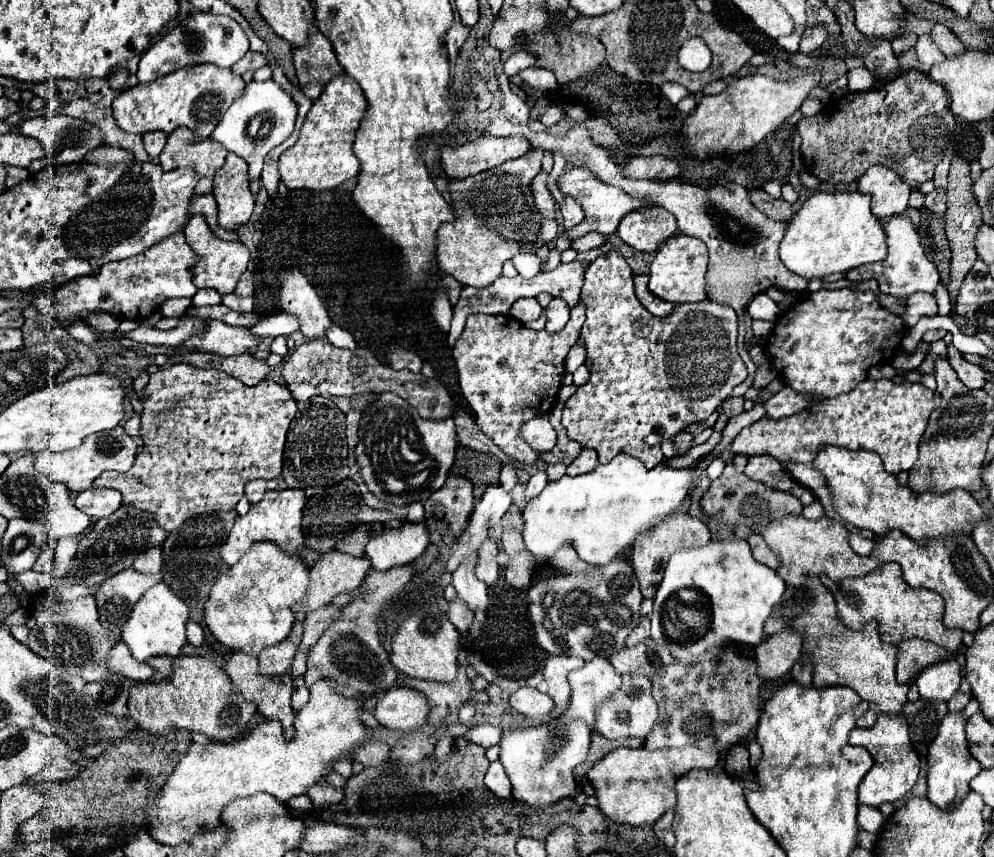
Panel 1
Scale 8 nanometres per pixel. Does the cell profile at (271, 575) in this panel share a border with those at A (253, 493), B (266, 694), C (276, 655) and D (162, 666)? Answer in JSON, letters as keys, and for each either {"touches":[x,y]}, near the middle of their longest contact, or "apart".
{"A":"apart","B":{"touches":[245,652]},"C":{"touches":[276,642]},"D":"apart"}

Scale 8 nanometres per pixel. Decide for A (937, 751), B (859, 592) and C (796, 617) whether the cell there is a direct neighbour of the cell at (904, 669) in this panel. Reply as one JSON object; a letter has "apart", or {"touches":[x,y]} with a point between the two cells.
{"A":"apart","B":{"touches":[927,640]},"C":{"touches":[895,667]}}

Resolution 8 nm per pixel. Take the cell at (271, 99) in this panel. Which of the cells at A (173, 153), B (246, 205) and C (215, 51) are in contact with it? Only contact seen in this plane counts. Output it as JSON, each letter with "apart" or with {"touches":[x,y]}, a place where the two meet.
{"A":{"touches":[219,142]},"B":{"touches":[243,160]},"C":"apart"}

